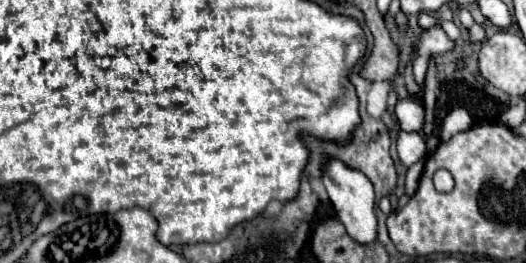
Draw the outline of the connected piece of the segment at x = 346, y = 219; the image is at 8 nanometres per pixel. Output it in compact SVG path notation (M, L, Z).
M334 159L334 161L328 161L326 165L328 169L324 171L324 185L326 185L326 191L330 195L330 201L338 213L338 219L340 223L346 227L348 235L360 243L360 245L372 245L376 239L378 239L378 219L376 219L376 213L374 213L374 189L372 189L372 183L370 179L356 171L356 169L348 169L342 161Z

